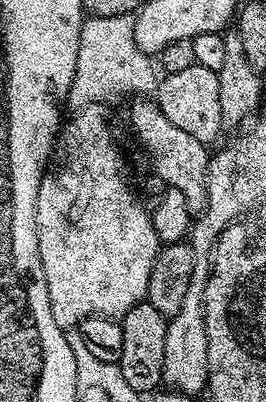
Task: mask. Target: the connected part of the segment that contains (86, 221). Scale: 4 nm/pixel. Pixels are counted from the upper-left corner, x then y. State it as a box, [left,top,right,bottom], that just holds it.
[36,103,160,331]

